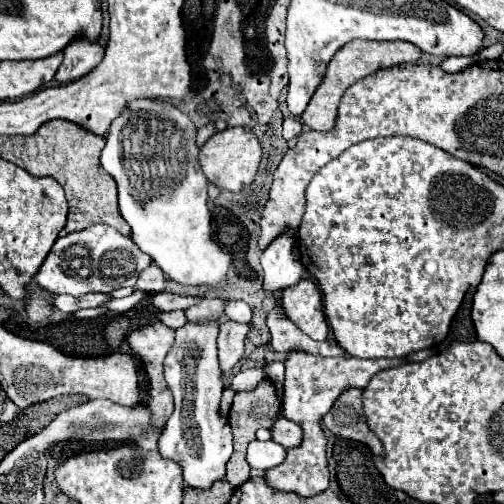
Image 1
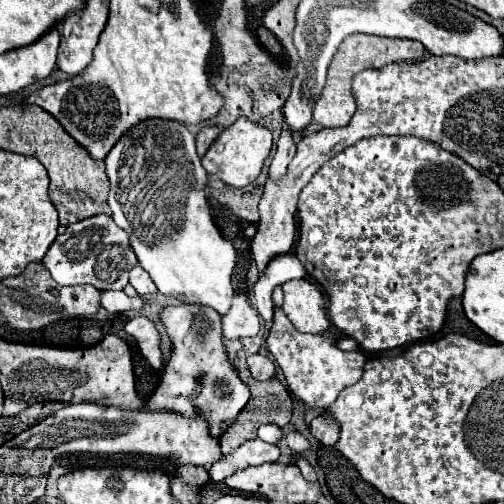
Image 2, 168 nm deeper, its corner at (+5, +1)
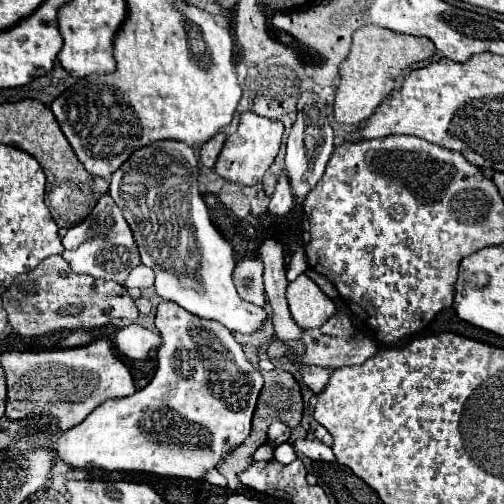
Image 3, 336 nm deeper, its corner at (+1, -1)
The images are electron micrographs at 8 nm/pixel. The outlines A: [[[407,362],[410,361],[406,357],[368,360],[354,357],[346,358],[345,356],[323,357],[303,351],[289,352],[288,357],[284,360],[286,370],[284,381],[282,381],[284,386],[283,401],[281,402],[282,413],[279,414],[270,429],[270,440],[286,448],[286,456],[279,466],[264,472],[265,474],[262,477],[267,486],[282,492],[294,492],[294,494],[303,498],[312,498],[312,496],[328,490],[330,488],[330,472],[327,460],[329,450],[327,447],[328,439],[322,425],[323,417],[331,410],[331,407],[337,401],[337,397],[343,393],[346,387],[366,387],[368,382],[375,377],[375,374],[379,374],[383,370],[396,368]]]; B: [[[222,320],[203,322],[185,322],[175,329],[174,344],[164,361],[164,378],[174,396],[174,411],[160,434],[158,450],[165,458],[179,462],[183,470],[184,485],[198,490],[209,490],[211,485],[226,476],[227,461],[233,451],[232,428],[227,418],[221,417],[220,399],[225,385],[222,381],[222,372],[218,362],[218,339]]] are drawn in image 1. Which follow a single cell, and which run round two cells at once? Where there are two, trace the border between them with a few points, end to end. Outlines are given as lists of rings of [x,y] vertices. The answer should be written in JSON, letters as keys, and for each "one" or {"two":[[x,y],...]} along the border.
{"A":{"two":[[282,412],[302,432],[301,441],[296,446],[286,449]]},"B":"one"}

